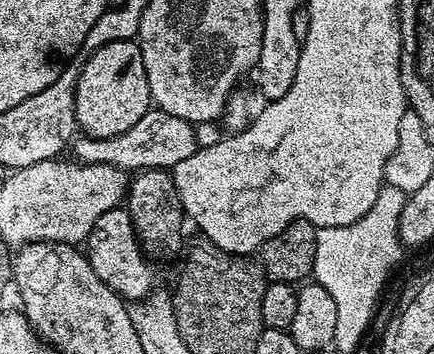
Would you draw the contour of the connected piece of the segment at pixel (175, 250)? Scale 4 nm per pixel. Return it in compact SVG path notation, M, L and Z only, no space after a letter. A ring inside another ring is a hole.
M167 170L139 172L129 182L126 209L132 218L136 237L149 256L157 255L160 259L168 259L171 255L181 254L180 246L184 243L186 216L180 198L176 196L172 176Z

